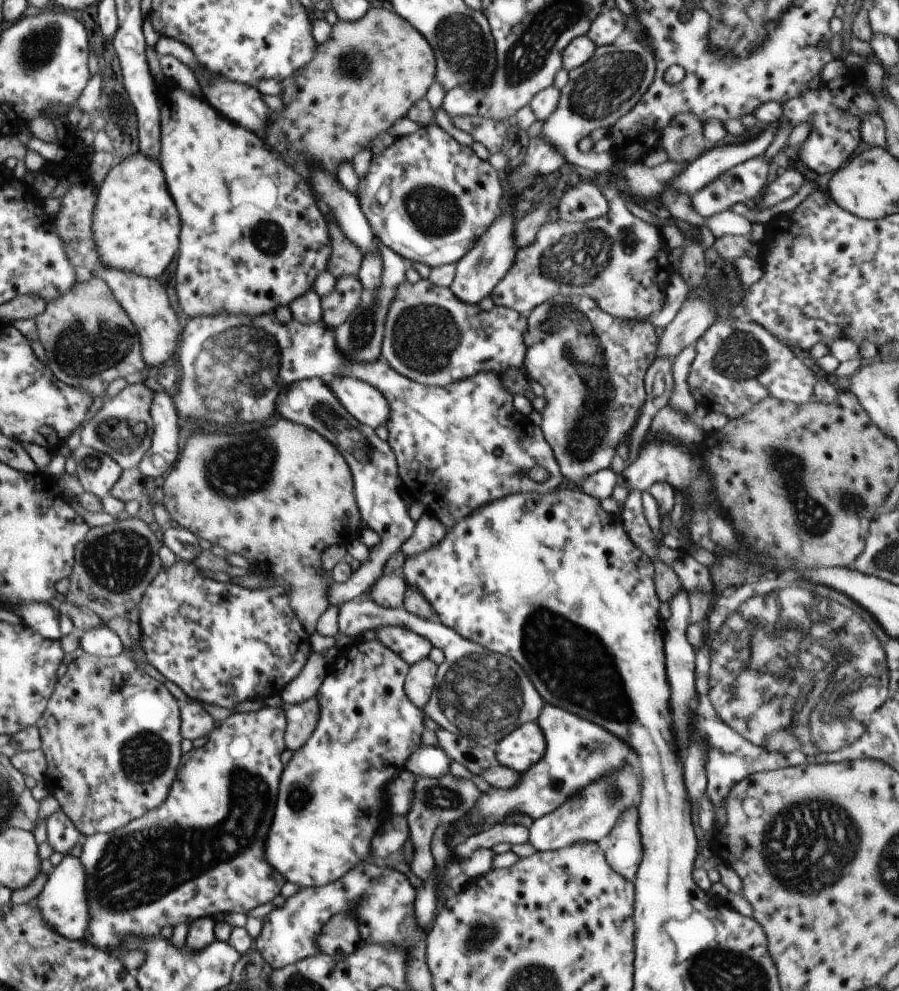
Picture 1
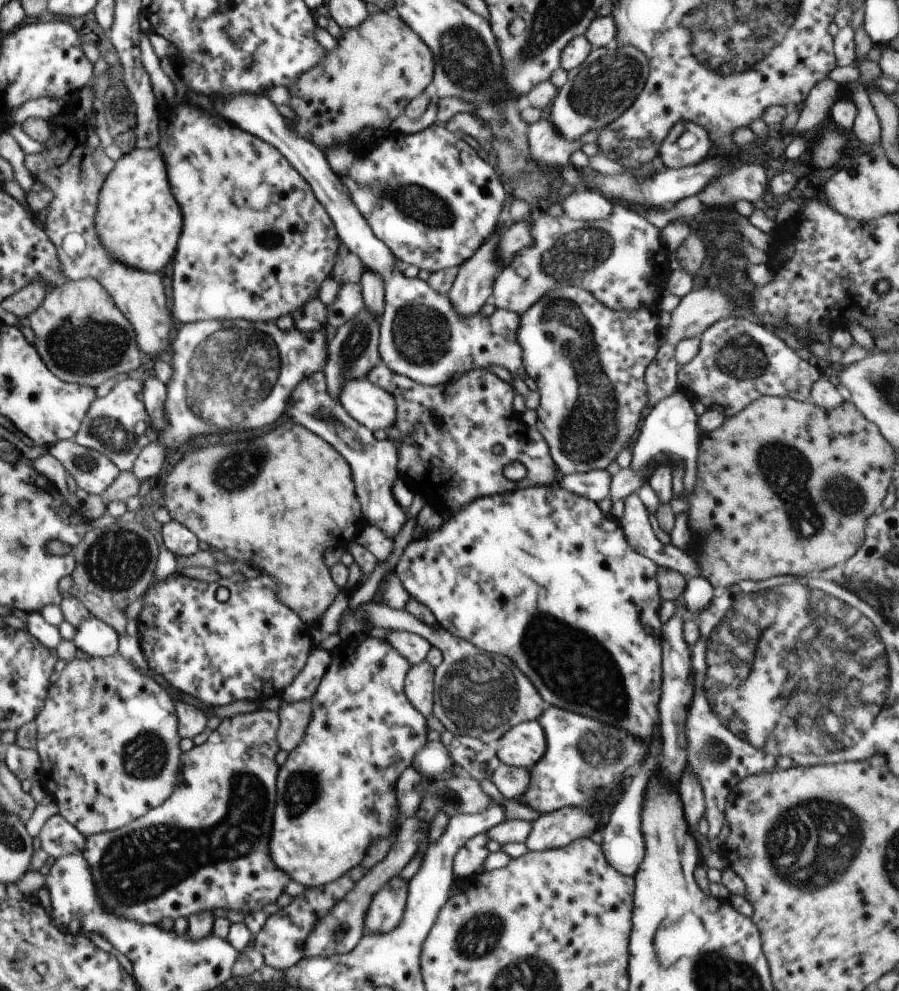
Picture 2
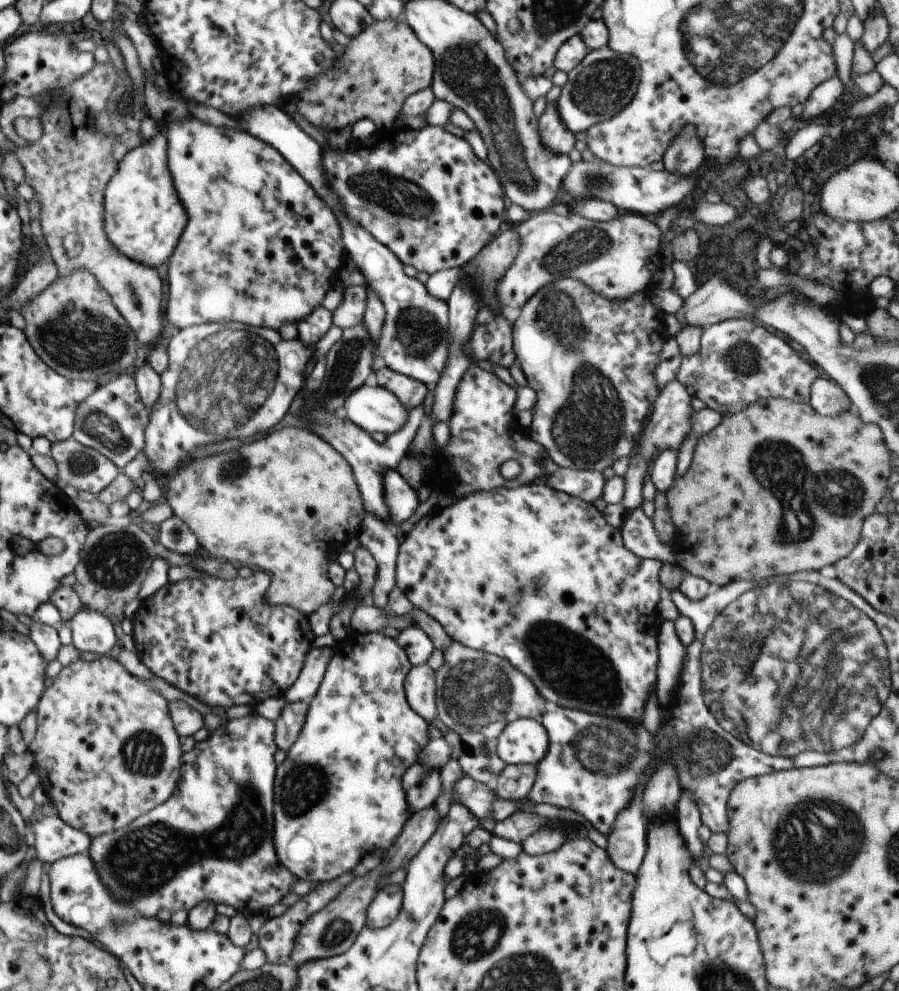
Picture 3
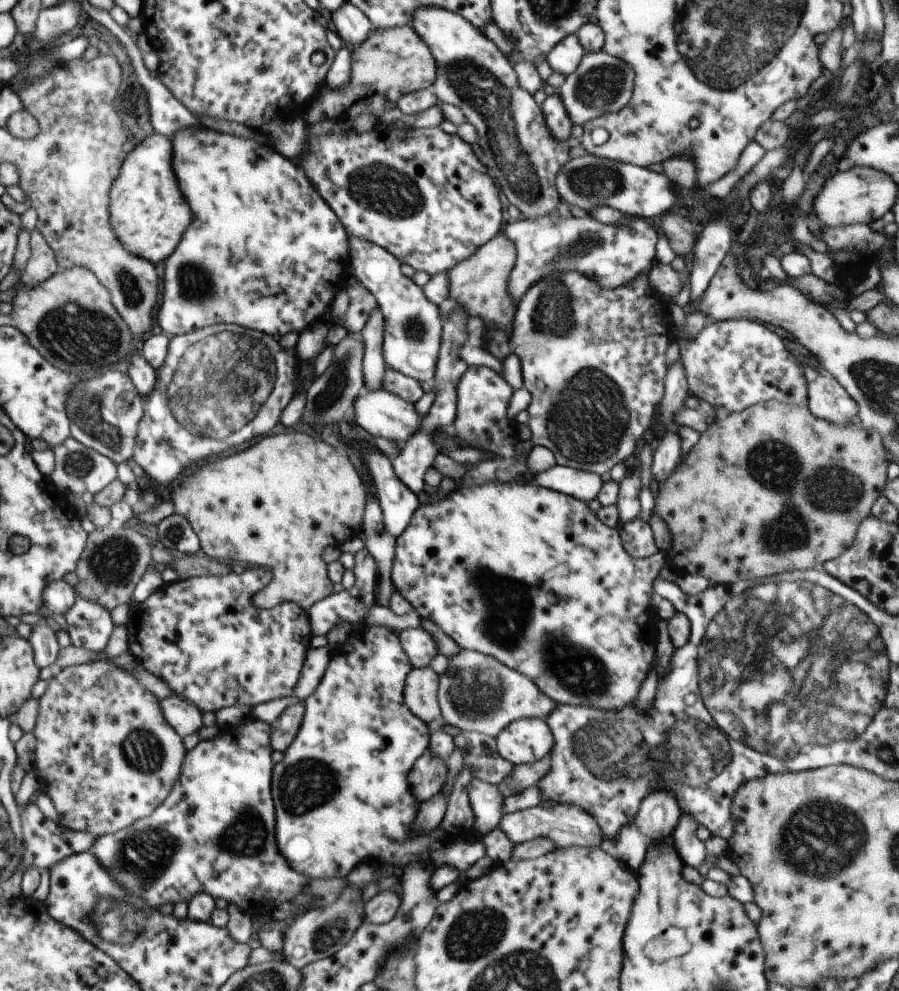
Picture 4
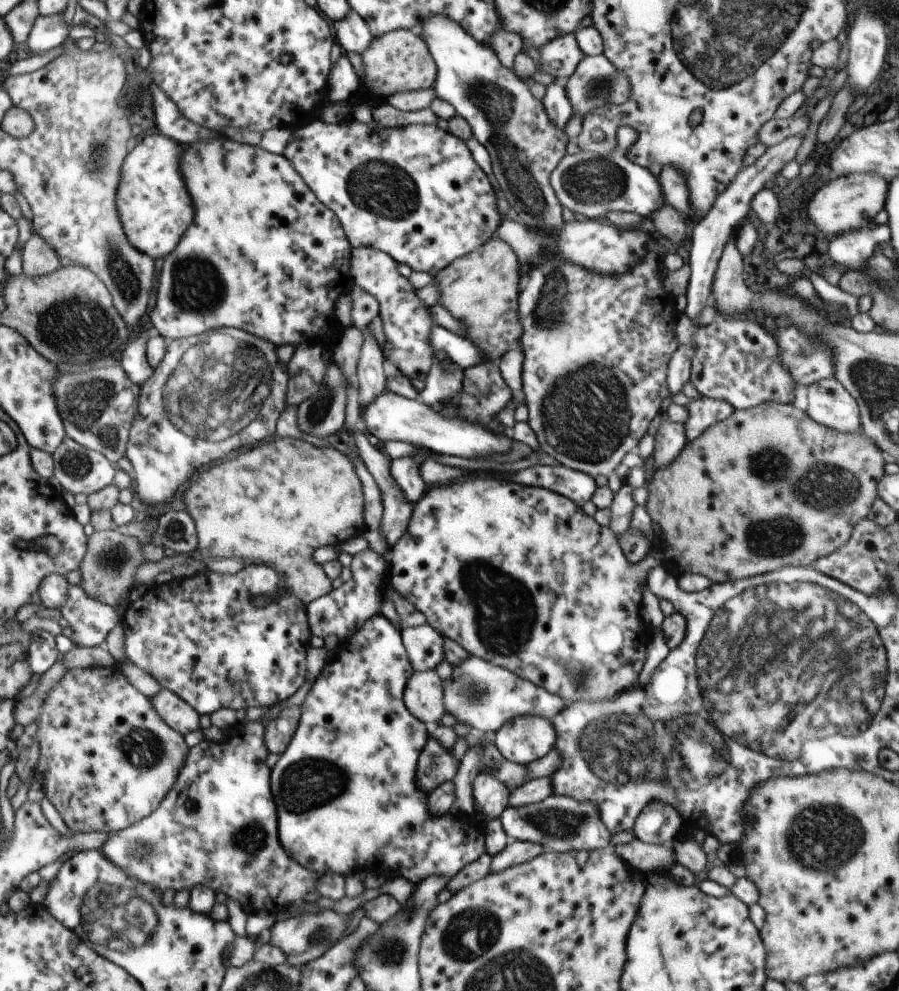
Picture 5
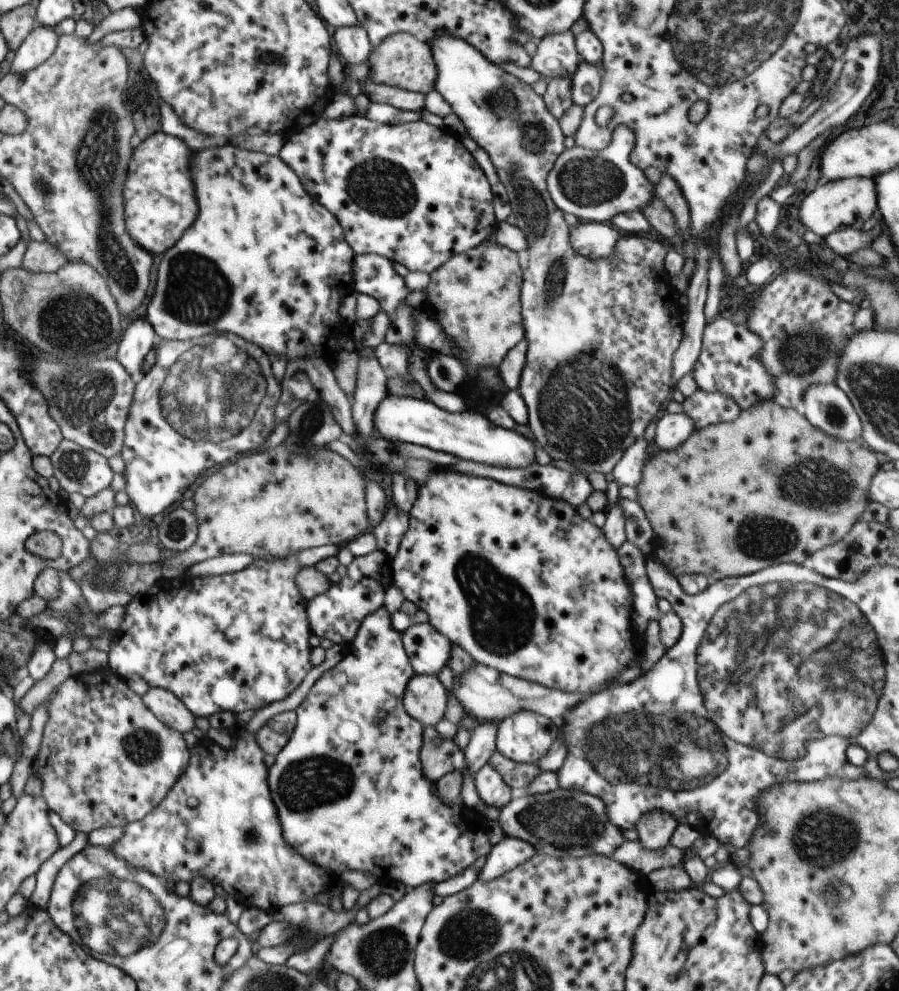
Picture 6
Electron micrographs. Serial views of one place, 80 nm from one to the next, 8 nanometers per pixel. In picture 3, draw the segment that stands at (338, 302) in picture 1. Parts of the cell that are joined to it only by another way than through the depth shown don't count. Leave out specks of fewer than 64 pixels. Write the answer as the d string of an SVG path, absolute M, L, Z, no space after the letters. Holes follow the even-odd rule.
M352 285L344 288L341 304L333 310L333 324L347 329L363 322L367 290L364 285Z

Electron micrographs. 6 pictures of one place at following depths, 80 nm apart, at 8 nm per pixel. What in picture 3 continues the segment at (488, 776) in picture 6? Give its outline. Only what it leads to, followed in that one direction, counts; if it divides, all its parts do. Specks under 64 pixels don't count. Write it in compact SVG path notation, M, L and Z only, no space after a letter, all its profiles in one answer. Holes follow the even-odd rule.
M464 775L454 783L450 802L463 804L480 819L481 826L491 832L496 824L490 819L492 805L498 802L496 795L489 786Z

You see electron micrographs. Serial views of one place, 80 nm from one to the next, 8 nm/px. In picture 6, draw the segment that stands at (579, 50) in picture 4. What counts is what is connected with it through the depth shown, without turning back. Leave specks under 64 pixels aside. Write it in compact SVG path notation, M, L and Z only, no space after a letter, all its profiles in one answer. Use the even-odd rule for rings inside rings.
M572 31L546 35L536 44L537 51L529 67L546 78L571 78L583 61L575 47Z

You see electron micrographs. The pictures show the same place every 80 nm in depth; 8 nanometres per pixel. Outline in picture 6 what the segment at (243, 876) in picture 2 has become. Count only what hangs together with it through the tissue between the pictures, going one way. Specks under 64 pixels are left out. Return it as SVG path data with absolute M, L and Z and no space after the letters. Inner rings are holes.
M244 730L244 734L238 736L238 738L234 740L235 743L230 748L225 749L212 741L210 737L203 736L190 748L188 766L186 766L184 772L182 772L178 780L174 783L174 786L168 791L166 798L164 798L154 810L151 810L146 817L142 818L142 820L127 824L123 828L122 837L116 841L113 846L110 846L110 850L114 850L120 859L127 860L128 863L134 864L134 866L144 871L151 872L158 878L163 878L165 882L167 882L166 880L174 880L176 883L188 882L190 884L196 877L202 877L208 879L213 886L222 886L226 896L234 897L245 908L256 907L264 912L271 912L271 914L274 914L277 909L281 909L283 906L312 900L319 892L326 891L334 876L327 870L316 866L315 863L311 863L302 856L298 850L290 846L289 843L283 839L278 811L271 797L268 782L269 769L266 768L263 761L265 752L260 748L256 738L256 733Z

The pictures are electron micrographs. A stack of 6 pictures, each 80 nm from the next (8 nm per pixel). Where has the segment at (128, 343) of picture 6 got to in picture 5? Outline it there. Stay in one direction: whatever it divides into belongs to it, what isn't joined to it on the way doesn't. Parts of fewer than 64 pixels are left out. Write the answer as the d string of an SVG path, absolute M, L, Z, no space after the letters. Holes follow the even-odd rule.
M151 328L144 331L134 332L132 342L125 349L124 354L121 354L119 364L123 367L127 374L131 377L131 381L142 386L153 373L153 368L146 361L145 344L150 334L153 331Z

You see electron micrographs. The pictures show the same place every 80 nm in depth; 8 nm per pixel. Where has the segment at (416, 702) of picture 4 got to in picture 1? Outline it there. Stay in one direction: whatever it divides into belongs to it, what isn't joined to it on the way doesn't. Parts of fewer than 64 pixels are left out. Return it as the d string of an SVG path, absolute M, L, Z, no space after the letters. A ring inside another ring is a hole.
M430 657L423 658L414 665L409 665L410 670L406 675L404 690L406 696L419 708L430 700L435 689L437 665Z

